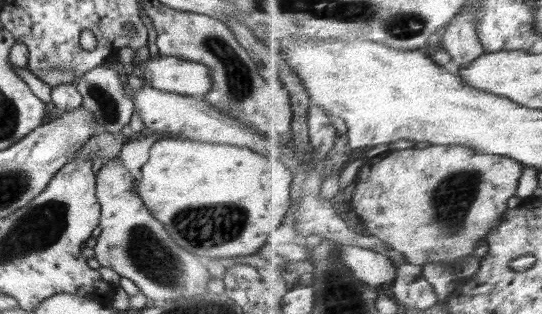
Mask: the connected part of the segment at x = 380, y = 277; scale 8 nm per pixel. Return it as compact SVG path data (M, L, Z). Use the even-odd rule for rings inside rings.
M346 245L340 249L340 257L355 271L357 278L373 287L394 283L397 267L393 261L377 251Z

